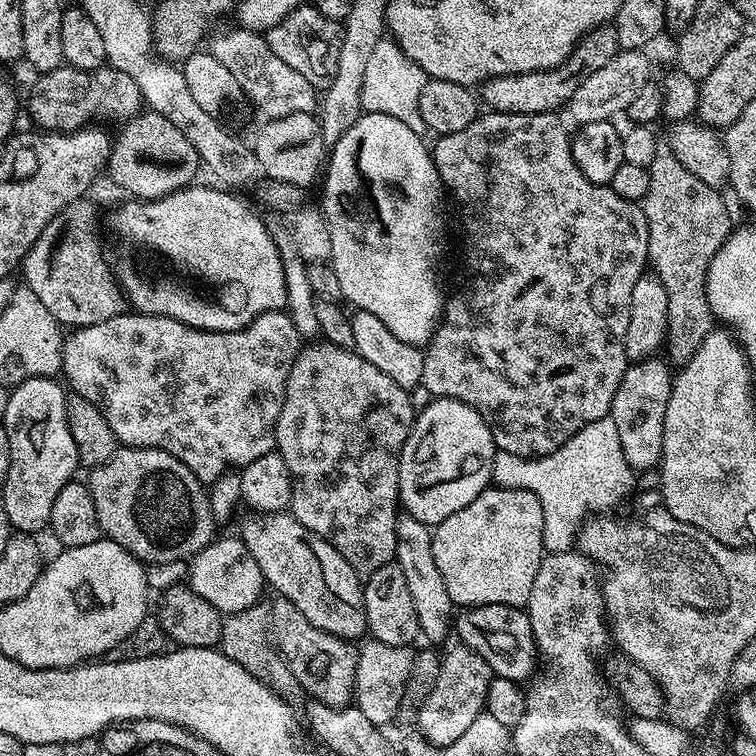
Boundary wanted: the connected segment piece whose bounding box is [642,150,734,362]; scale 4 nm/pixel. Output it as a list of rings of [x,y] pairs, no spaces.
[[[661,150],[648,173],[650,190],[642,201],[648,227],[648,264],[666,286],[667,359],[683,362],[692,357],[694,350],[702,346],[706,334],[713,330],[714,317],[708,301],[708,267],[734,230],[733,217],[724,204],[723,195],[686,170],[671,150]]]

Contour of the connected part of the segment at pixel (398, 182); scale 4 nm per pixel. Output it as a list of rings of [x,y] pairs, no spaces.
[[[364,112],[356,119],[354,126],[350,126],[350,130],[342,134],[340,141],[331,145],[330,155],[326,160],[326,171],[322,176],[322,180],[324,178],[322,211],[330,226],[332,247],[330,263],[334,274],[338,274],[338,286],[342,286],[344,300],[352,303],[353,309],[369,312],[381,319],[398,338],[402,338],[402,342],[410,342],[417,346],[427,345],[432,335],[436,333],[440,326],[440,318],[444,314],[446,299],[445,293],[440,293],[440,239],[444,236],[444,216],[440,213],[440,207],[444,204],[444,196],[446,200],[446,189],[440,180],[436,163],[432,161],[429,145],[427,143],[424,145],[422,141],[424,140],[420,134],[410,130],[410,127],[406,126],[405,122],[400,122],[398,118],[390,117],[388,114]]]

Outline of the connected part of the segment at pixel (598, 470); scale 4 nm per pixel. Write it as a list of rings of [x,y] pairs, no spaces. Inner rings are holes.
[[[611,415],[598,418],[598,422],[590,422],[582,430],[578,430],[571,438],[564,443],[561,448],[554,450],[550,454],[545,456],[533,456],[531,458],[527,456],[519,456],[518,454],[510,454],[509,452],[497,451],[494,462],[492,463],[492,478],[491,483],[497,484],[497,489],[500,490],[515,490],[520,494],[538,494],[538,502],[542,502],[542,512],[544,514],[544,550],[545,553],[549,552],[567,552],[577,543],[580,535],[580,528],[589,519],[590,514],[608,514],[616,508],[628,495],[632,492],[632,487],[636,484],[637,473],[634,471],[632,463],[626,458],[626,454],[622,450],[622,438],[618,436],[618,426],[614,426]]]

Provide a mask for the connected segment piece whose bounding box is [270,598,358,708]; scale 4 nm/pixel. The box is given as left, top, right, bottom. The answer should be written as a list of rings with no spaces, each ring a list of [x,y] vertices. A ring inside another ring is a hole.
[[[276,598],[276,601],[271,601],[270,607],[270,625],[277,647],[305,693],[315,700],[321,700],[326,706],[349,707],[356,695],[357,645],[314,626],[314,622],[309,622],[306,614],[294,606],[294,602]]]

